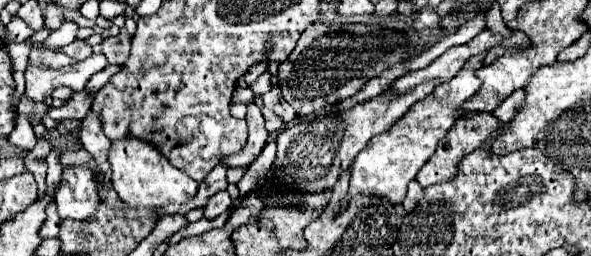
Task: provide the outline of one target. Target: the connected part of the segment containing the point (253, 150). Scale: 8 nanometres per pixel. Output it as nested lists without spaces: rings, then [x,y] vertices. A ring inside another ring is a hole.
[[[249,102],[247,104],[247,124],[249,124],[249,140],[245,144],[245,148],[233,156],[227,156],[221,160],[223,166],[227,168],[237,168],[237,166],[245,166],[245,164],[251,164],[263,150],[263,146],[267,144],[267,138],[269,138],[269,132],[265,130],[263,126],[263,116],[261,116],[261,110]]]

